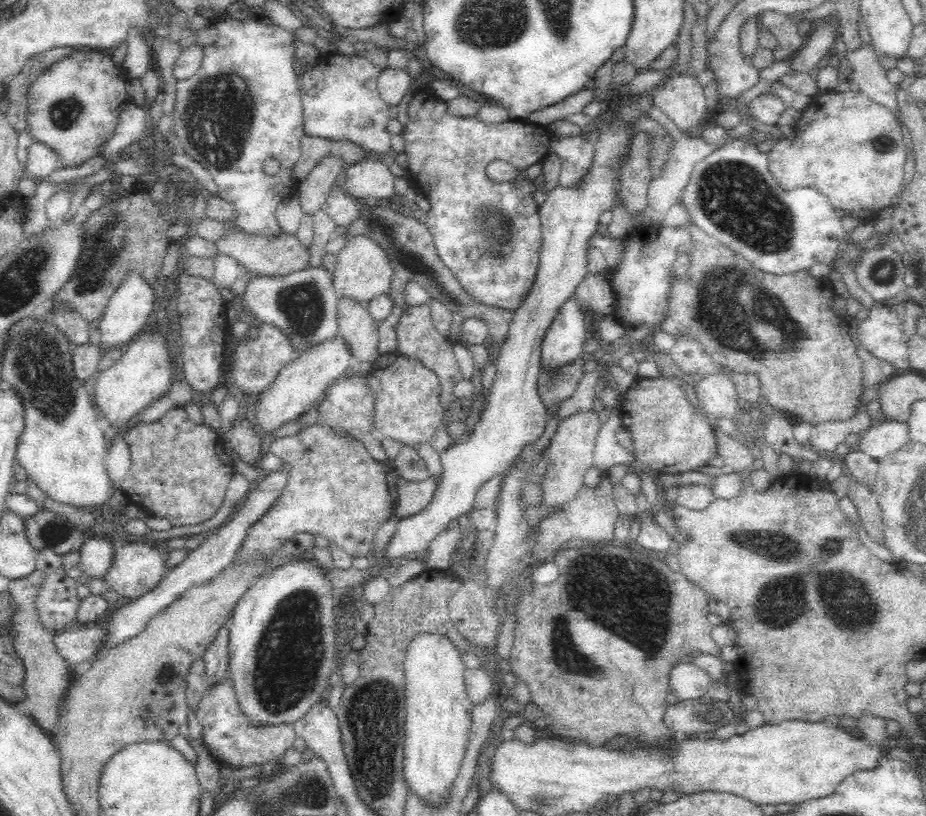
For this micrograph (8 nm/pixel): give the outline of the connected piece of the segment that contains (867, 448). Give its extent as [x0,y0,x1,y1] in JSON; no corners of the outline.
[857,418,908,460]

